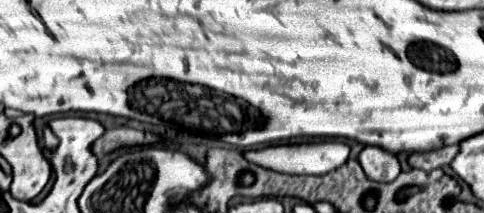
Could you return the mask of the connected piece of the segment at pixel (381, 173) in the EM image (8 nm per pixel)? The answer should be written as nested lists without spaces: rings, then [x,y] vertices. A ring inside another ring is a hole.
[[[366,145],[358,157],[360,165],[364,165],[364,173],[370,179],[388,183],[398,177],[400,173],[400,161],[394,153],[388,153],[386,149],[380,149],[376,145]]]

